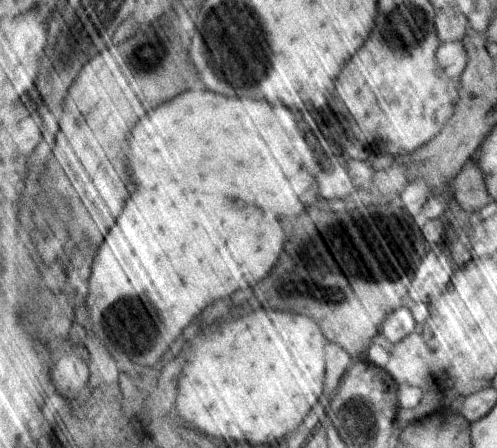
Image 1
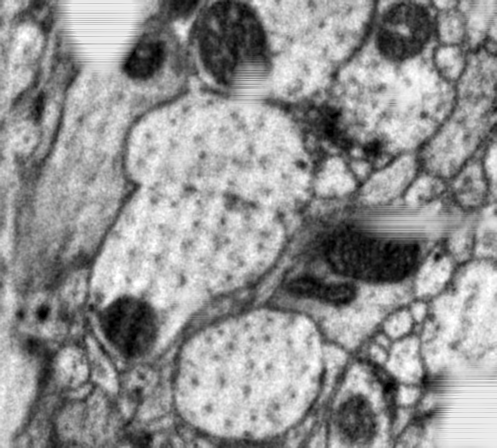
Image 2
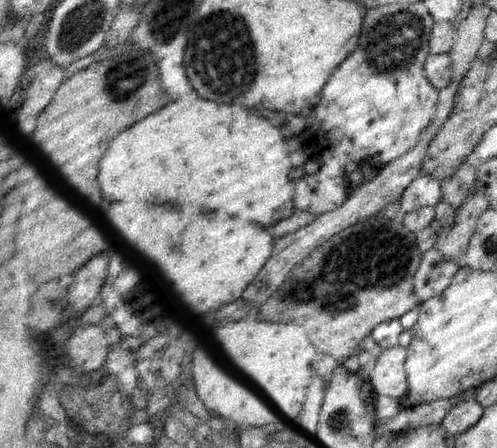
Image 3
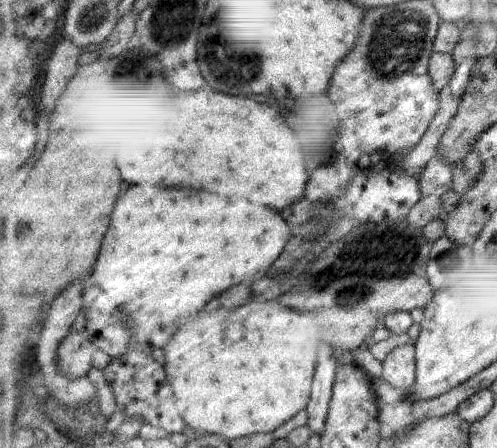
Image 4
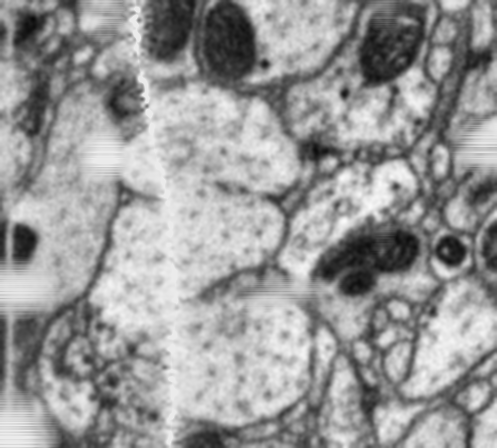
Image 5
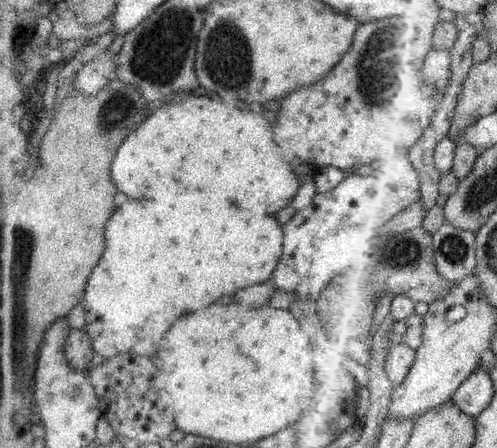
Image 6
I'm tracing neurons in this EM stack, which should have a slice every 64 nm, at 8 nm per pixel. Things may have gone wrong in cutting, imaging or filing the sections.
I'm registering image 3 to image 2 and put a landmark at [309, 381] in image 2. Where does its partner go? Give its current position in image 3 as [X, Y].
[297, 392]

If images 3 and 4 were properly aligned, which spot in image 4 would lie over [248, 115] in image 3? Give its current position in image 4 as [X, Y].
[258, 106]

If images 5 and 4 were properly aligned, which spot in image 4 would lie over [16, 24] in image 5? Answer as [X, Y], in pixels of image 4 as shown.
[15, 15]

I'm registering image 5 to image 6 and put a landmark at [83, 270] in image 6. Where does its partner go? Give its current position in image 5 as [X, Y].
[85, 271]

